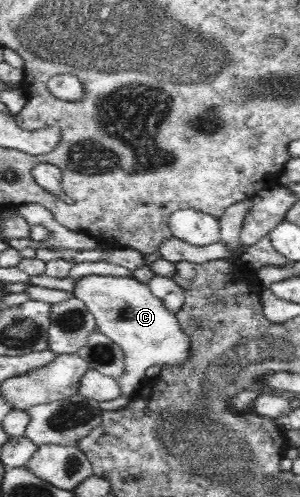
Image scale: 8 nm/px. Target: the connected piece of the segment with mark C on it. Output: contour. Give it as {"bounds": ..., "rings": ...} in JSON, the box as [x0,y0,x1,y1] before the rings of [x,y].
{"bounds":[74,275,191,412],"rings":[[[89,275],[81,278],[74,291],[95,316],[99,331],[109,336],[125,353],[126,372],[116,379],[122,394],[113,401],[99,403],[103,412],[129,405],[147,380],[150,367],[180,366],[191,359],[190,337],[181,329],[177,314],[151,292],[148,284],[135,277]]]}

